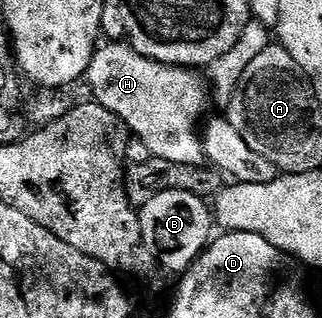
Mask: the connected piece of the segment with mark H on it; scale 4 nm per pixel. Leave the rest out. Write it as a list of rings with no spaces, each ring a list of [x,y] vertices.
[[[107,41],[91,58],[85,83],[95,94],[94,102],[118,117],[132,136],[145,141],[156,160],[199,165],[205,159],[199,130],[207,99],[209,103],[208,84],[199,75],[189,67],[170,67],[147,59],[122,41]]]

